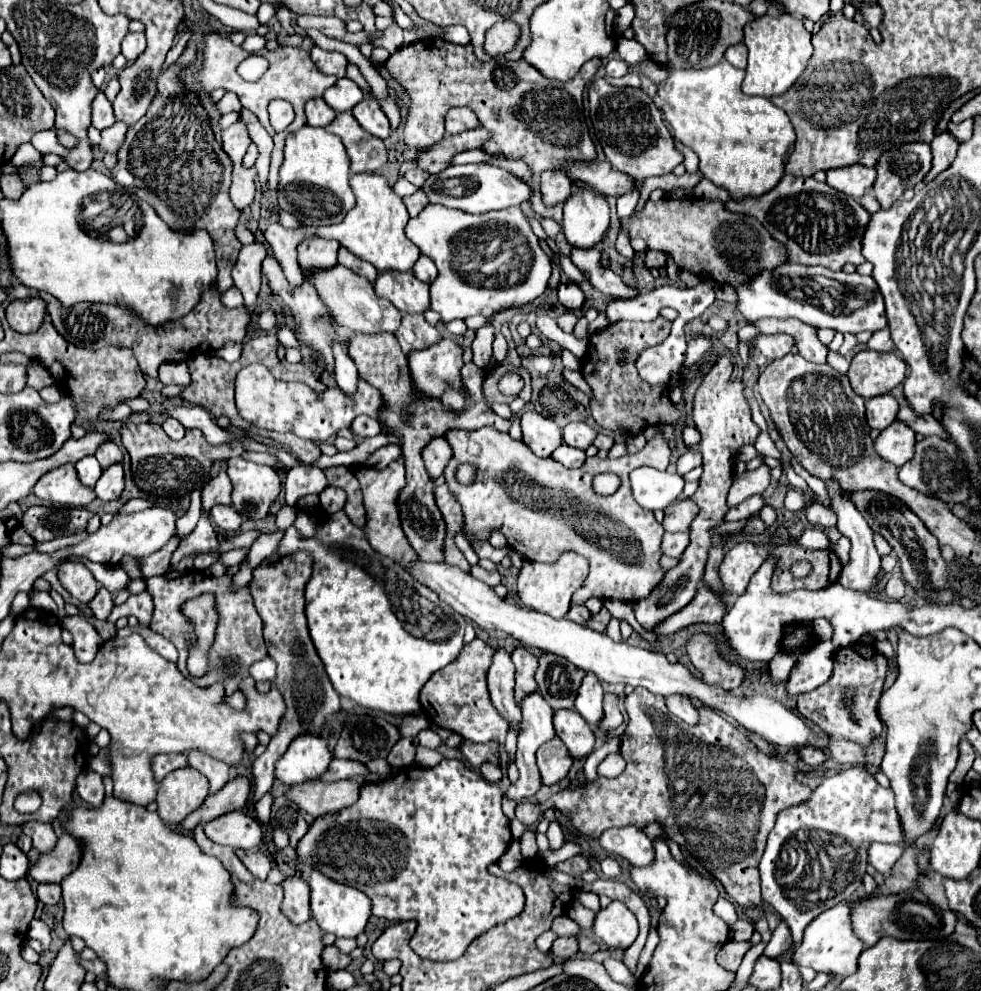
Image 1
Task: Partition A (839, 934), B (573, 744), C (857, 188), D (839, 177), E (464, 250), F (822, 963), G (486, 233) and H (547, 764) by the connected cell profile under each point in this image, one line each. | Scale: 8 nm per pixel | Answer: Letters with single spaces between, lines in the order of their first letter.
A F
B
C D
E G
H

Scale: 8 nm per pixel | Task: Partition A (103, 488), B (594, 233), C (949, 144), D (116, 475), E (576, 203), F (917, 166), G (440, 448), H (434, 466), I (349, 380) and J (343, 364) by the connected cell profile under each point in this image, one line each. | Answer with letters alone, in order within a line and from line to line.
A D
B E
C
F
G H
I J

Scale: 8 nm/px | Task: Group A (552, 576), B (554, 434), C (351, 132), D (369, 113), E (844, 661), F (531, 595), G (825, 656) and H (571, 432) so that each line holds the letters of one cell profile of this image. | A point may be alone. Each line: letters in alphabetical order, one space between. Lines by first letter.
A F
B
C
D
E
G
H

